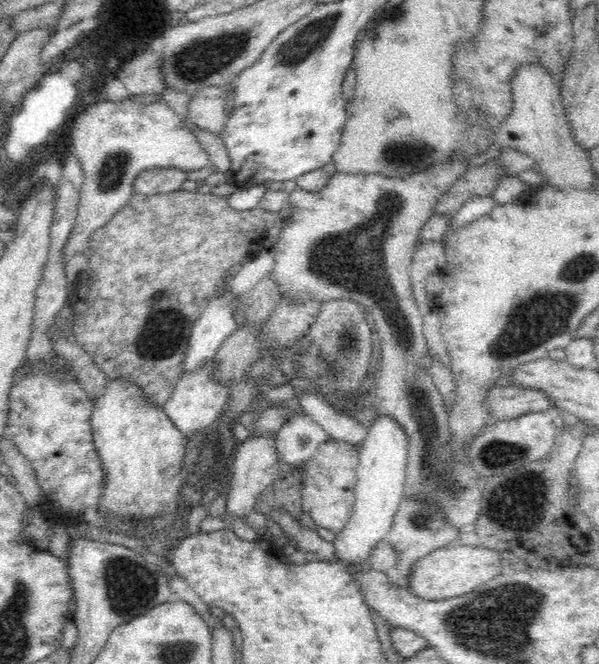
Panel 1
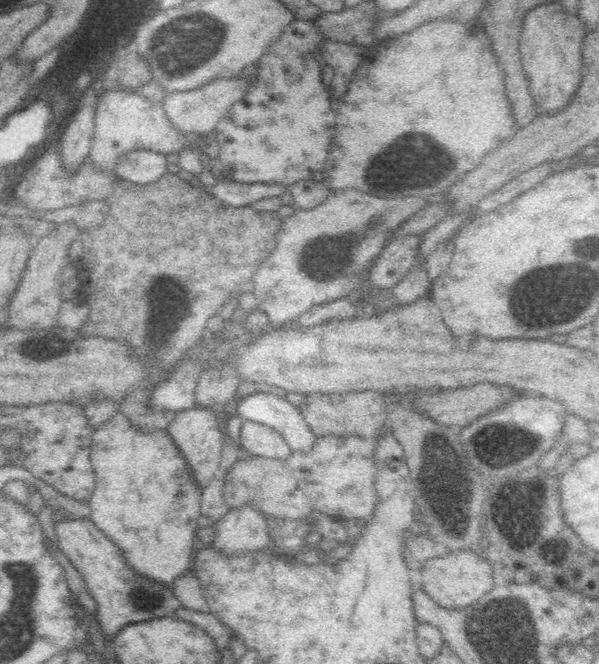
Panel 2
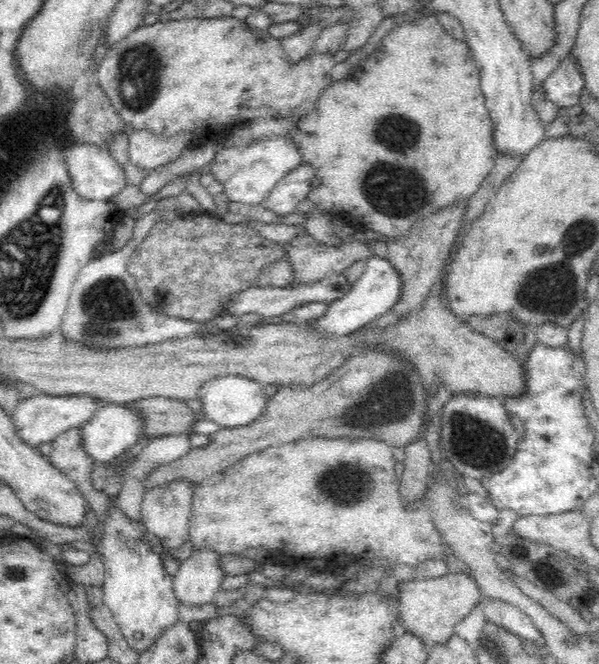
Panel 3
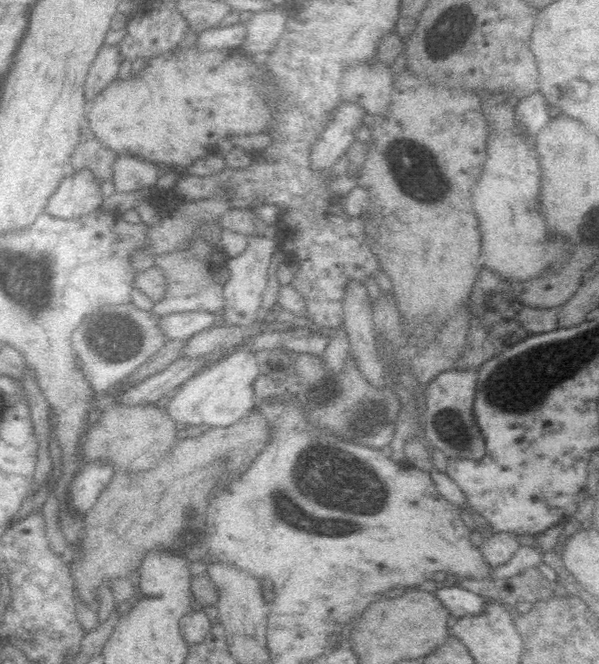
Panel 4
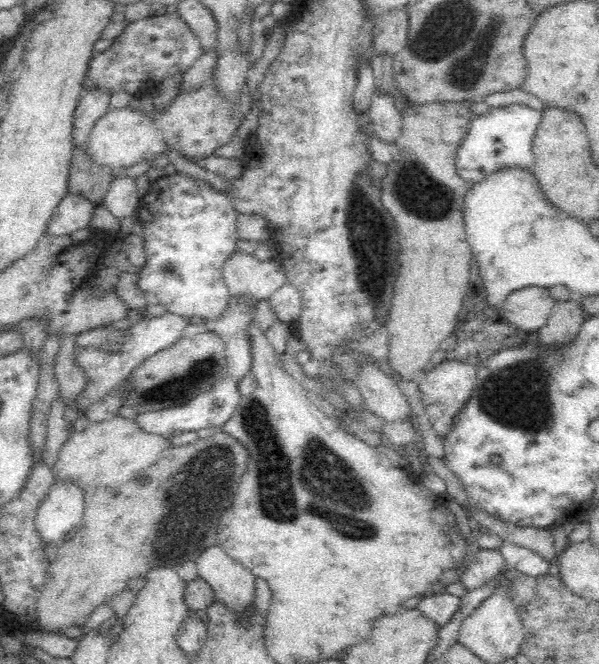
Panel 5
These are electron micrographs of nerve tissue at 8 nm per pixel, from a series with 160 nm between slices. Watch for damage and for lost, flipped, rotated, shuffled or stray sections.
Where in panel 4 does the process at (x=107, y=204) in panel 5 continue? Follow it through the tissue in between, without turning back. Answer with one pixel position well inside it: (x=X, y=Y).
(x=130, y=174)

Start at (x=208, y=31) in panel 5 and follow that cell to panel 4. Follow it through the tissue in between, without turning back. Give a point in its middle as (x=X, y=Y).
(x=200, y=15)

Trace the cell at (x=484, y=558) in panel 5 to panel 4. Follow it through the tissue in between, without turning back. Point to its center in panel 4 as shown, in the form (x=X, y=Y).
(x=497, y=551)

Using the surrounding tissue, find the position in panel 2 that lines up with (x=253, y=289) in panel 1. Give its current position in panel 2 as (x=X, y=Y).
(x=254, y=289)

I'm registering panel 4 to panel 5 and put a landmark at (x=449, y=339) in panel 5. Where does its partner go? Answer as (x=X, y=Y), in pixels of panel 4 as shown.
(x=449, y=341)

